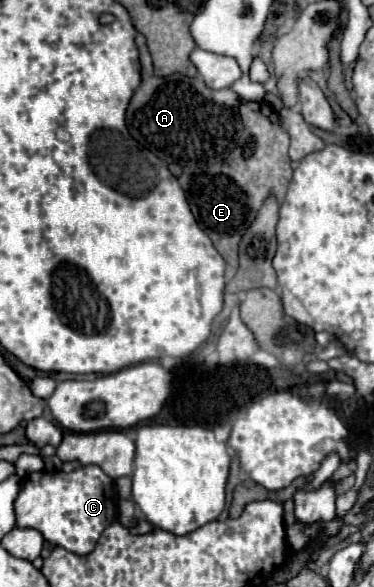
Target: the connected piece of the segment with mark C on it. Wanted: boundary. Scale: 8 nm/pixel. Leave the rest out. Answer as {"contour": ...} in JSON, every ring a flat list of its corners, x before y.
{"contour":[[97,465,89,469,75,469,71,473,31,473,17,497,17,527,37,529,45,541,59,545,71,553,87,555,95,549,95,543,103,529,115,521,117,491,115,481,101,473]]}

